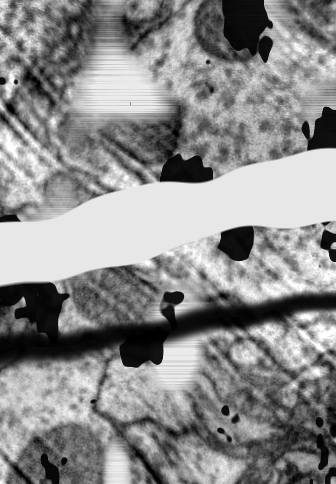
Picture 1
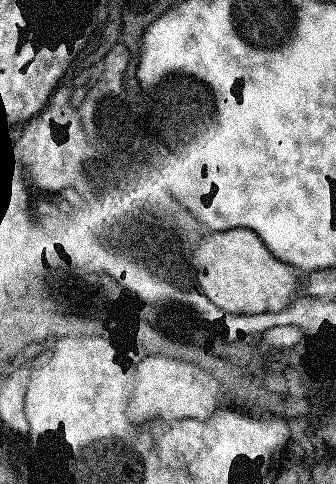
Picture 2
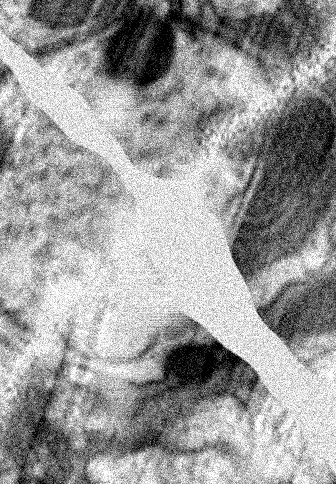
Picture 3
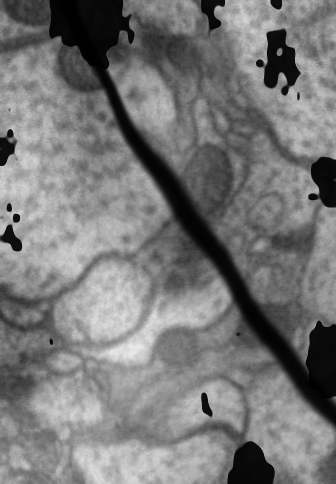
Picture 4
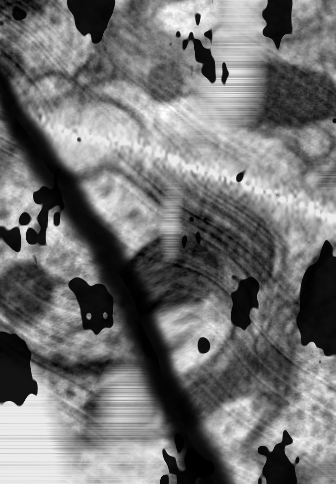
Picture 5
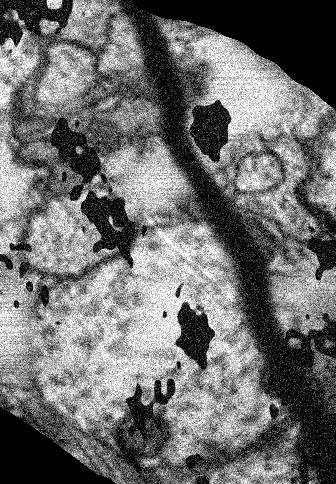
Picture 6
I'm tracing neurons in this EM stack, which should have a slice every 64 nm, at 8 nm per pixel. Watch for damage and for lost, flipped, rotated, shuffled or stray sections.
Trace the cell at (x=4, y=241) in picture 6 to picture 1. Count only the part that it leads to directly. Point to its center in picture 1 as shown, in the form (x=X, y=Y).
(x=244, y=352)

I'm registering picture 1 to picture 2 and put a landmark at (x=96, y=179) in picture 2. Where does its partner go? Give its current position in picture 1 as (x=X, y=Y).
(x=58, y=193)

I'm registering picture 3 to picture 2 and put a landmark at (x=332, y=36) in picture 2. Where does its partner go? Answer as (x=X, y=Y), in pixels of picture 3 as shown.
(x=67, y=73)

